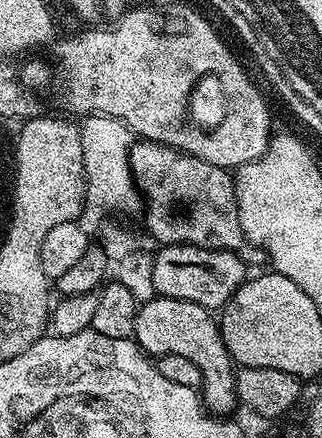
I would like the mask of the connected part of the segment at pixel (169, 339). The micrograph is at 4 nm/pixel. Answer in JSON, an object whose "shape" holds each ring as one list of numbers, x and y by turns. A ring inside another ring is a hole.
{"shape":[[156,295,139,307,133,339,140,342,151,357,157,358,171,352,189,358,202,375,200,395,207,412,226,418,231,415,233,408,239,407,236,365,224,346,222,329,211,309,196,302]]}

